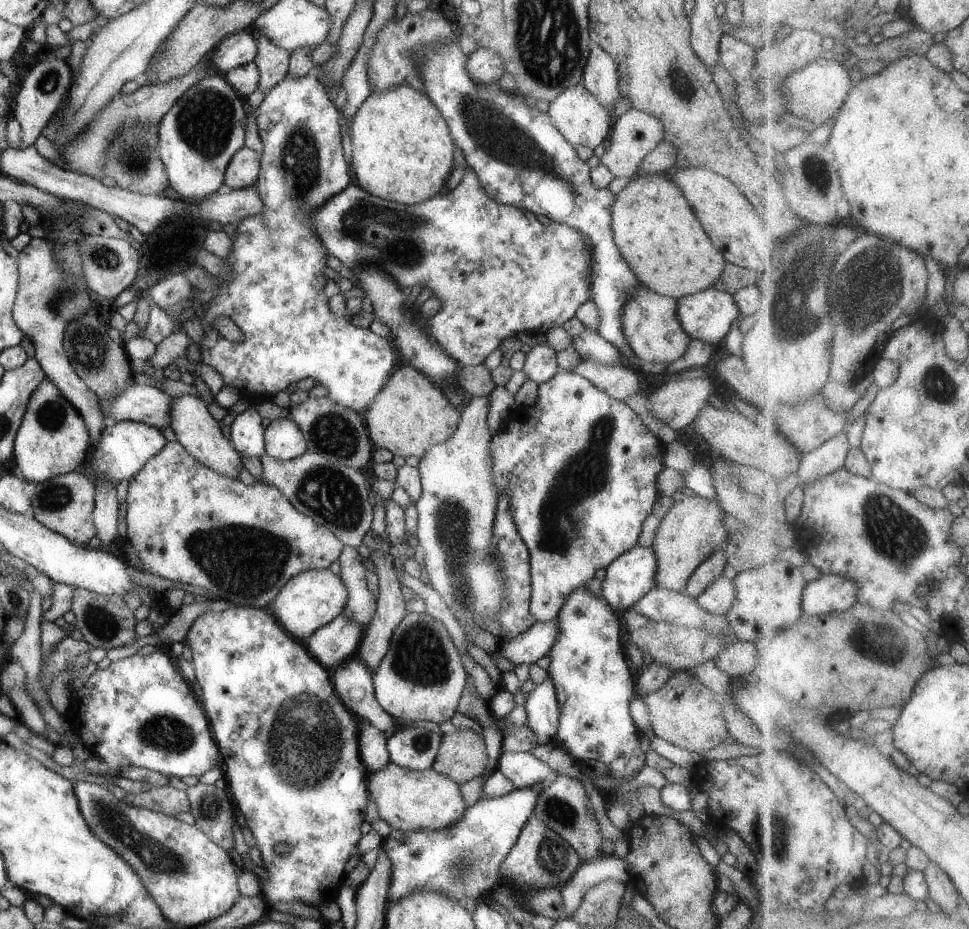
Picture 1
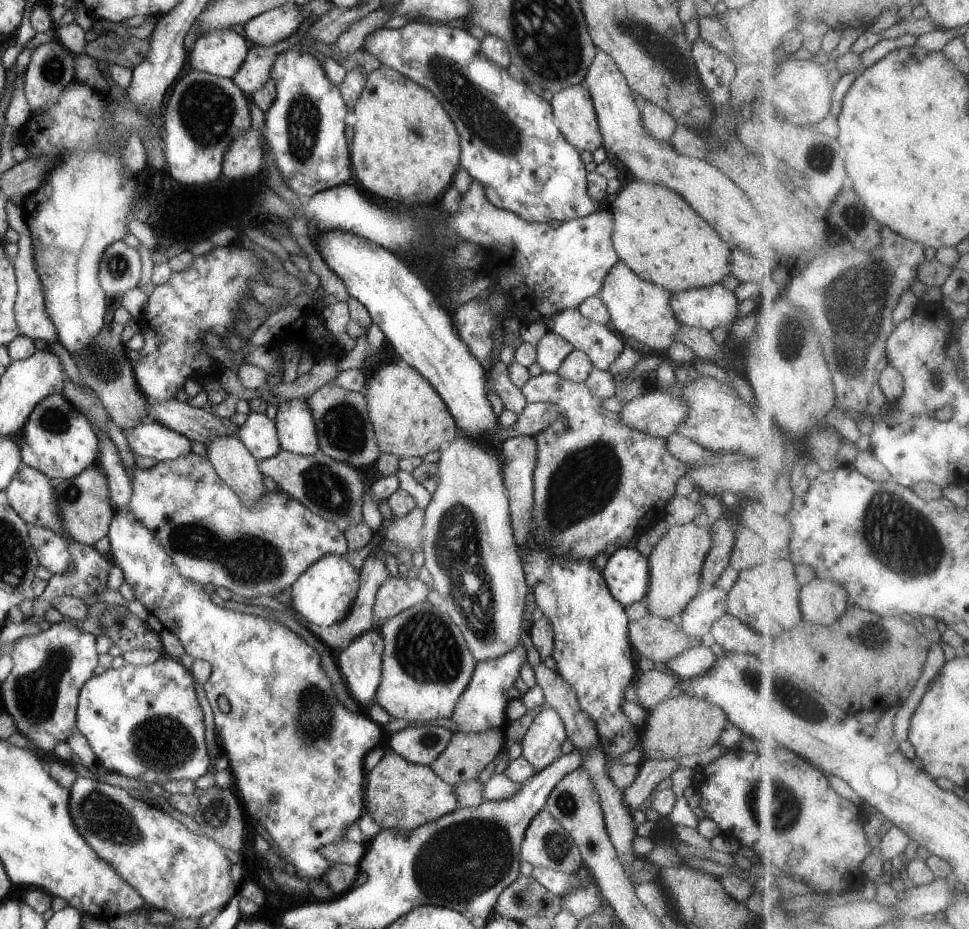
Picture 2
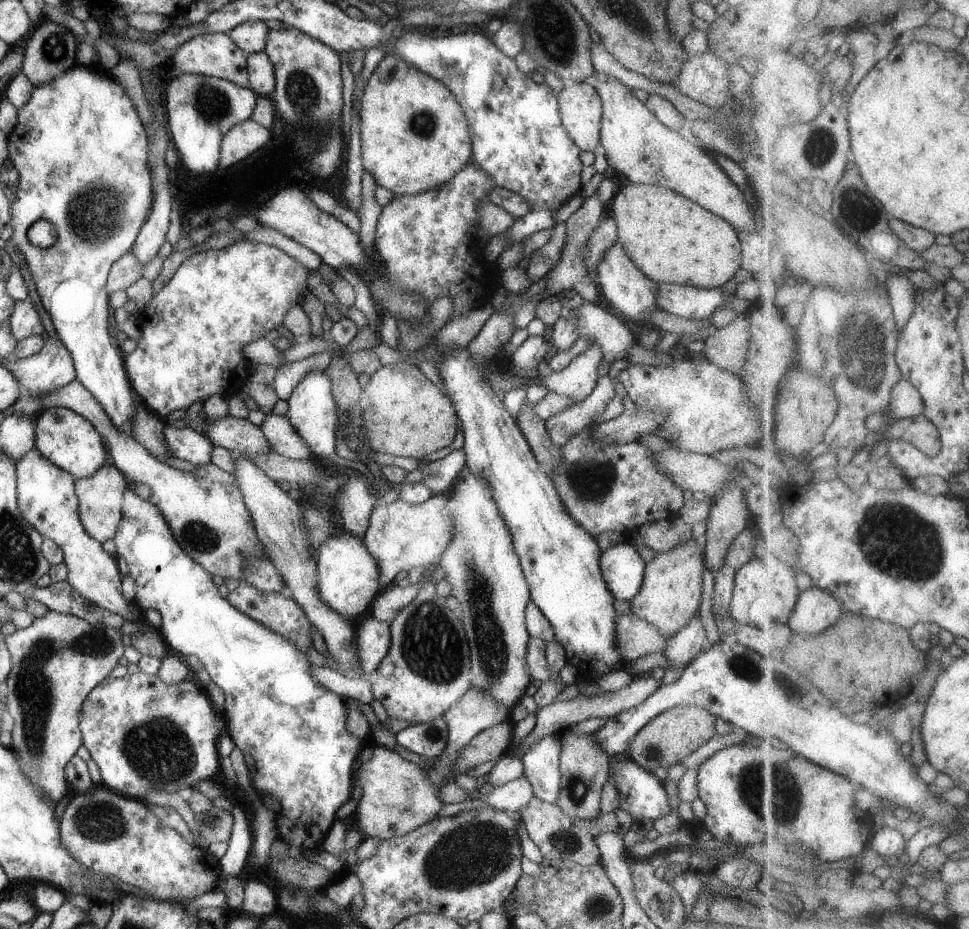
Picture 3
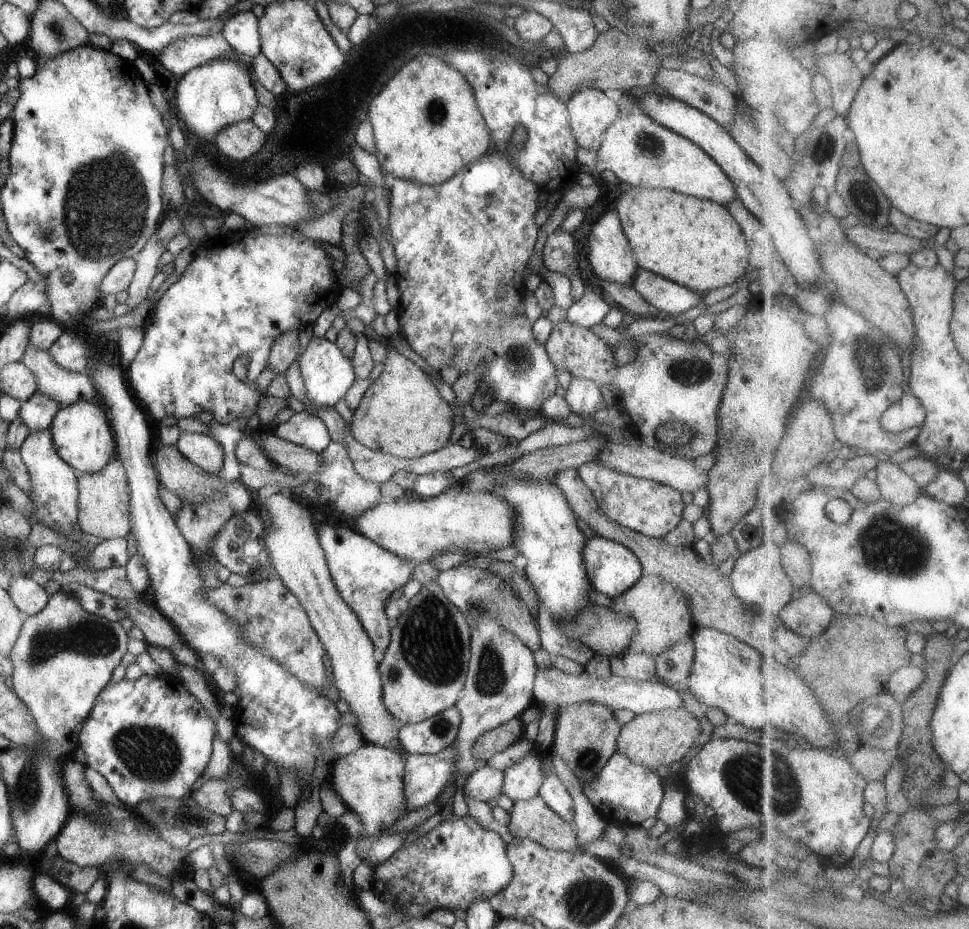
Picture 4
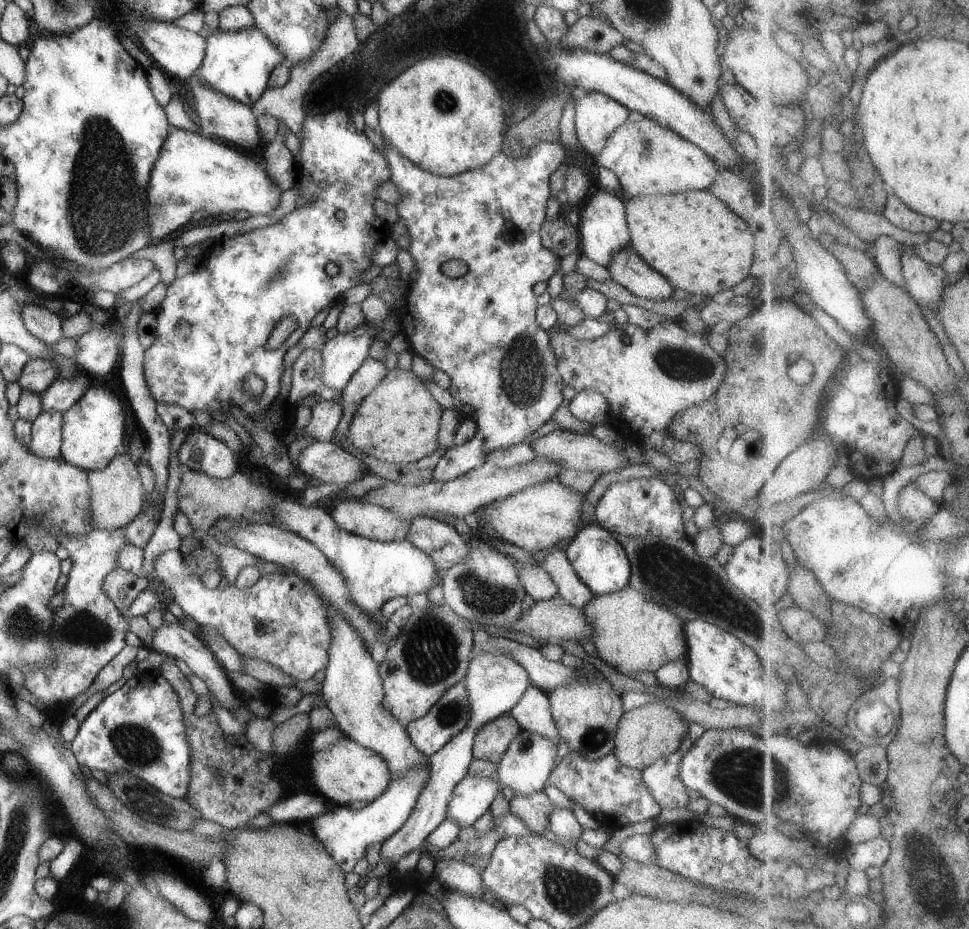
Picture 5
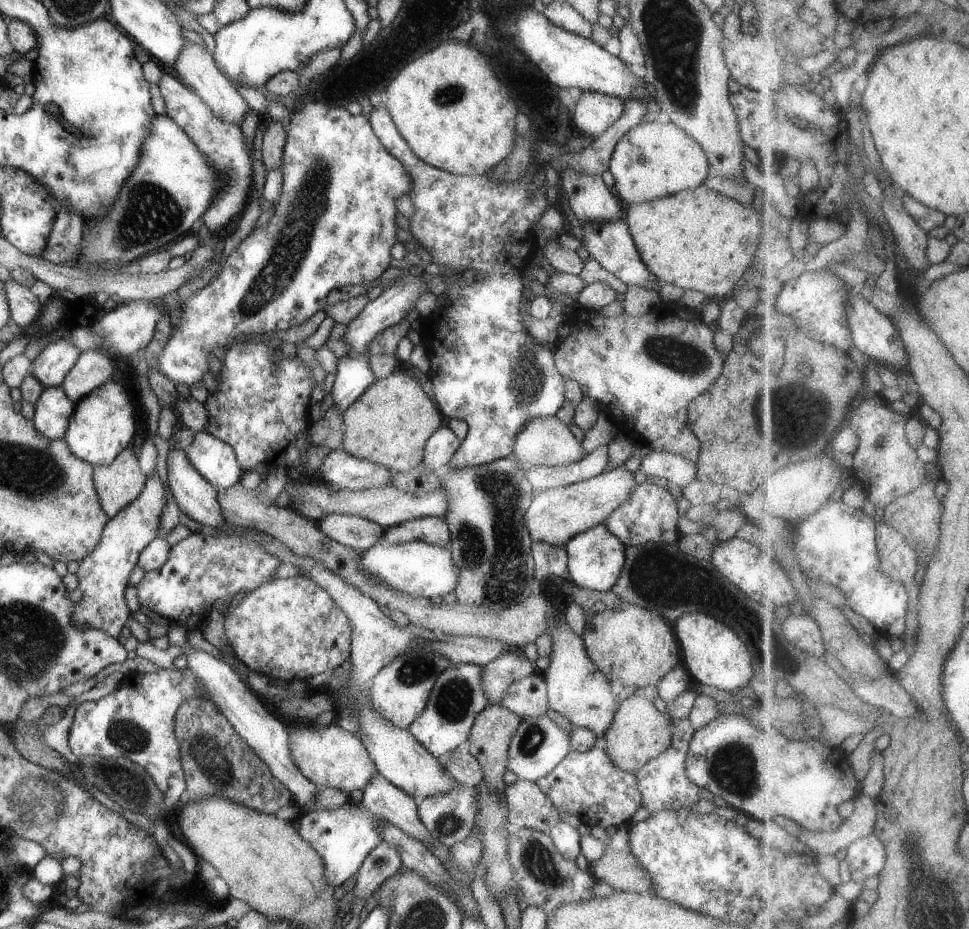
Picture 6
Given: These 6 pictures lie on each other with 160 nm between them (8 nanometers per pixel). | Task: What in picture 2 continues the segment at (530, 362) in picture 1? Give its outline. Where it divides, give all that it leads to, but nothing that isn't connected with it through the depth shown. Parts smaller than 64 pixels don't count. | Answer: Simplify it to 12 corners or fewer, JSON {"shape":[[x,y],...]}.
{"shape":[[550,330],[535,347],[544,372],[557,372],[575,349]]}

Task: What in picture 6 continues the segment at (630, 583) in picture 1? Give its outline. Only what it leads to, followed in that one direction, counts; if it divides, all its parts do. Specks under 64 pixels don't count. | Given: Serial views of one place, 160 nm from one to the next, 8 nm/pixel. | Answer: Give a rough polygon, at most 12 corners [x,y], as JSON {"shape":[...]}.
{"shape":[[604,523],[568,540],[569,580],[604,592],[616,584],[626,546]]}

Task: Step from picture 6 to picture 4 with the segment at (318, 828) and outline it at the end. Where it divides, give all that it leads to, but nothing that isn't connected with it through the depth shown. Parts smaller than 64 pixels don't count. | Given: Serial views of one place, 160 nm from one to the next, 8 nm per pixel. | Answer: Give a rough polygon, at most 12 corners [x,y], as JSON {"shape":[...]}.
{"shape":[[455,742],[433,755],[409,754],[408,811],[426,809],[449,785]]}

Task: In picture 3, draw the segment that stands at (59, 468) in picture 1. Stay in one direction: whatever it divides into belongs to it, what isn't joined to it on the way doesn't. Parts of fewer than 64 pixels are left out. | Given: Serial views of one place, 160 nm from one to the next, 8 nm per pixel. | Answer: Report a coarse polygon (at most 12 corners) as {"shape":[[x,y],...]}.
{"shape":[[62,407],[37,416],[36,450],[75,479],[110,462],[102,435]]}

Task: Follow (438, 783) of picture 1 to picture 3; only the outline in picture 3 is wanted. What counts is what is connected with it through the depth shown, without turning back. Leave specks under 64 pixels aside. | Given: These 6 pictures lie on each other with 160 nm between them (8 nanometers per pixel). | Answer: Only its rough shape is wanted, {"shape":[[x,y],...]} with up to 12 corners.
{"shape":[[384,745],[356,766],[363,839],[436,818],[440,789]]}

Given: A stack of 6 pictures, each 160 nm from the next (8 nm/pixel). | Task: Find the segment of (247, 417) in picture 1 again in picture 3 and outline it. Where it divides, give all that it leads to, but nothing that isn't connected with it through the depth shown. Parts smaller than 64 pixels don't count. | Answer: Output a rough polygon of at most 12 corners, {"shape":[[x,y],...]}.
{"shape":[[266,414],[260,428],[274,453],[314,457],[286,415]]}

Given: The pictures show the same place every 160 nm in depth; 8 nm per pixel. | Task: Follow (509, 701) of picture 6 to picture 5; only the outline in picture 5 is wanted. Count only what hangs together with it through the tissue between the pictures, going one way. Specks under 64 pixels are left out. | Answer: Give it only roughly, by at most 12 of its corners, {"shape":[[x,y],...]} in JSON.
{"shape":[[531,684],[509,713],[521,729],[561,738],[548,693]]}

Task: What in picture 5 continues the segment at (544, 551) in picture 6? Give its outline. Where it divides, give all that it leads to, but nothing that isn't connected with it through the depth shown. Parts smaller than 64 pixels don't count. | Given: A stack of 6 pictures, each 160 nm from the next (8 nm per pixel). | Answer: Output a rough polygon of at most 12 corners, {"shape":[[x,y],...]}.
{"shape":[[562,549],[542,563],[557,593],[584,608],[595,595],[579,578]]}

